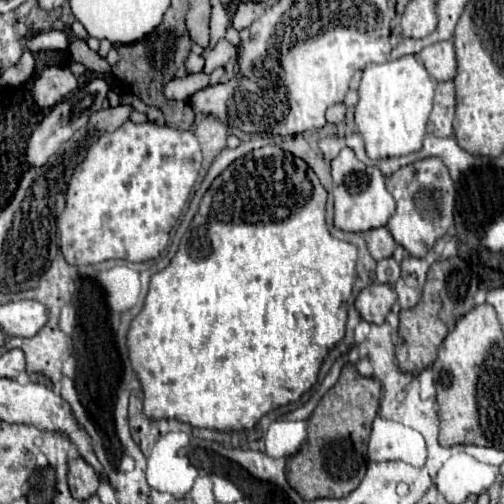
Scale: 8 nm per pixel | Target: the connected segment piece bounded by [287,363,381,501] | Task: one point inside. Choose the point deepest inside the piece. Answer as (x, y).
(338, 428)

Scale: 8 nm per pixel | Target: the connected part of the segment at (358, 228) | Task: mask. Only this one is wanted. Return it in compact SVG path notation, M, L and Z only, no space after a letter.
M345 147L331 161L333 175L333 199L335 199L335 227L343 231L363 233L375 227L381 227L395 213L395 199L385 187L385 175L375 165L361 163L353 149Z

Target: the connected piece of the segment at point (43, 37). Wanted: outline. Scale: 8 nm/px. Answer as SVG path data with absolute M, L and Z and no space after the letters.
M49 31L49 33L39 33L39 35L31 35L27 39L27 43L41 43L45 47L67 47L67 35L61 31Z

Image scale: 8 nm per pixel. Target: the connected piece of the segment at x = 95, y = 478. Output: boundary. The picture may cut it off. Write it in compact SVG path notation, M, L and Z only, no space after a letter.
M83 457L69 461L69 489L75 499L91 497L97 491L99 483L99 475Z

